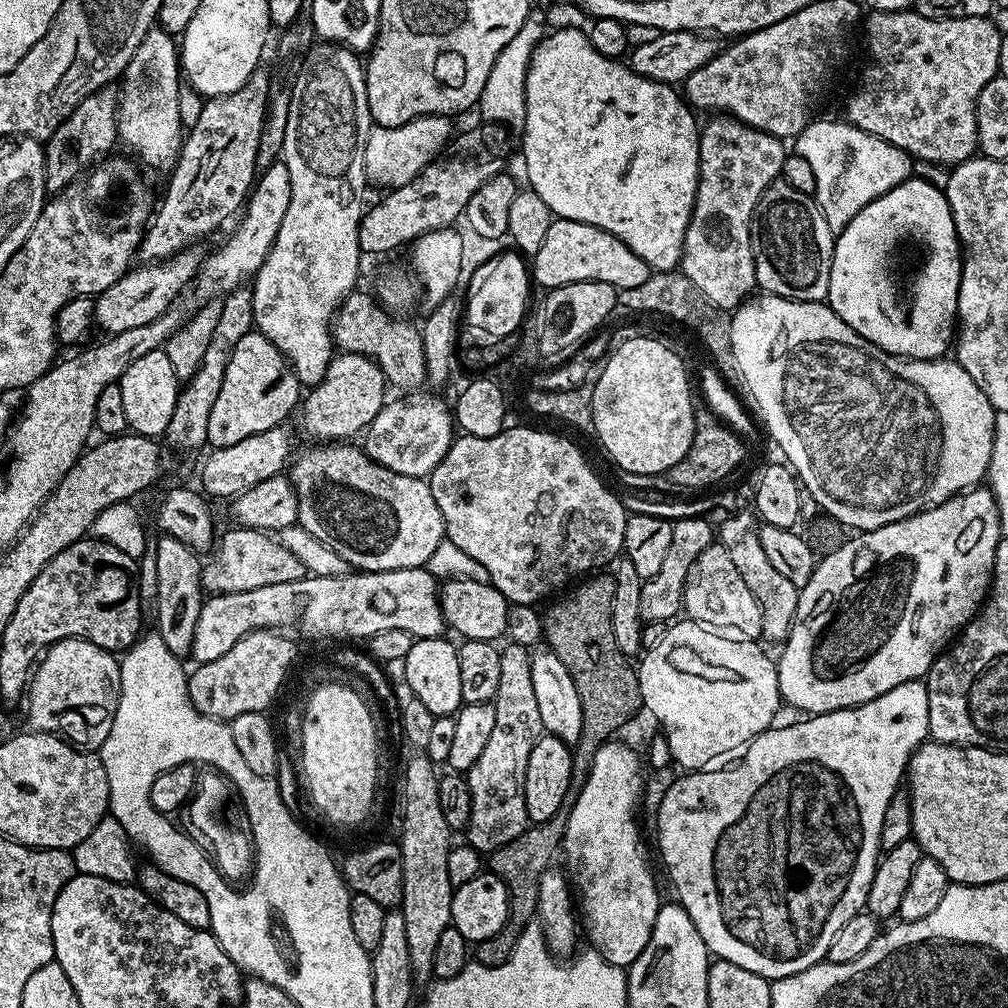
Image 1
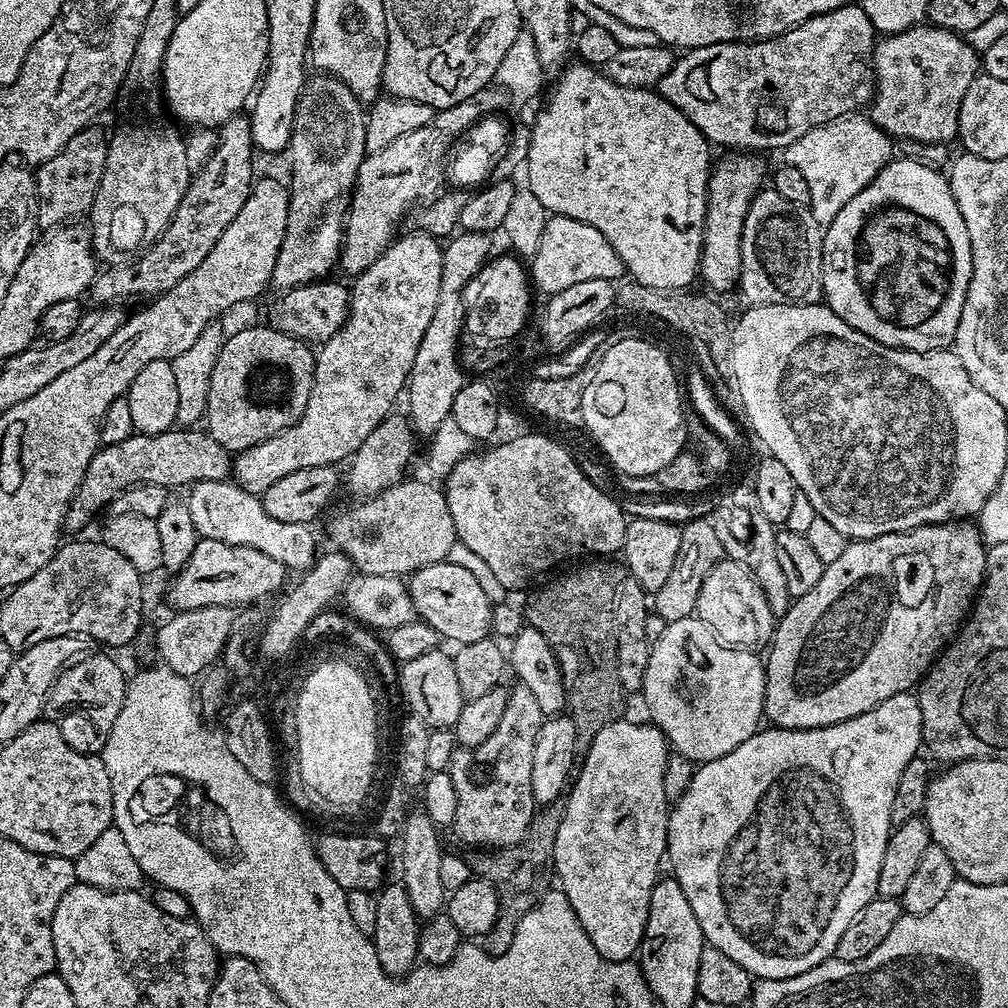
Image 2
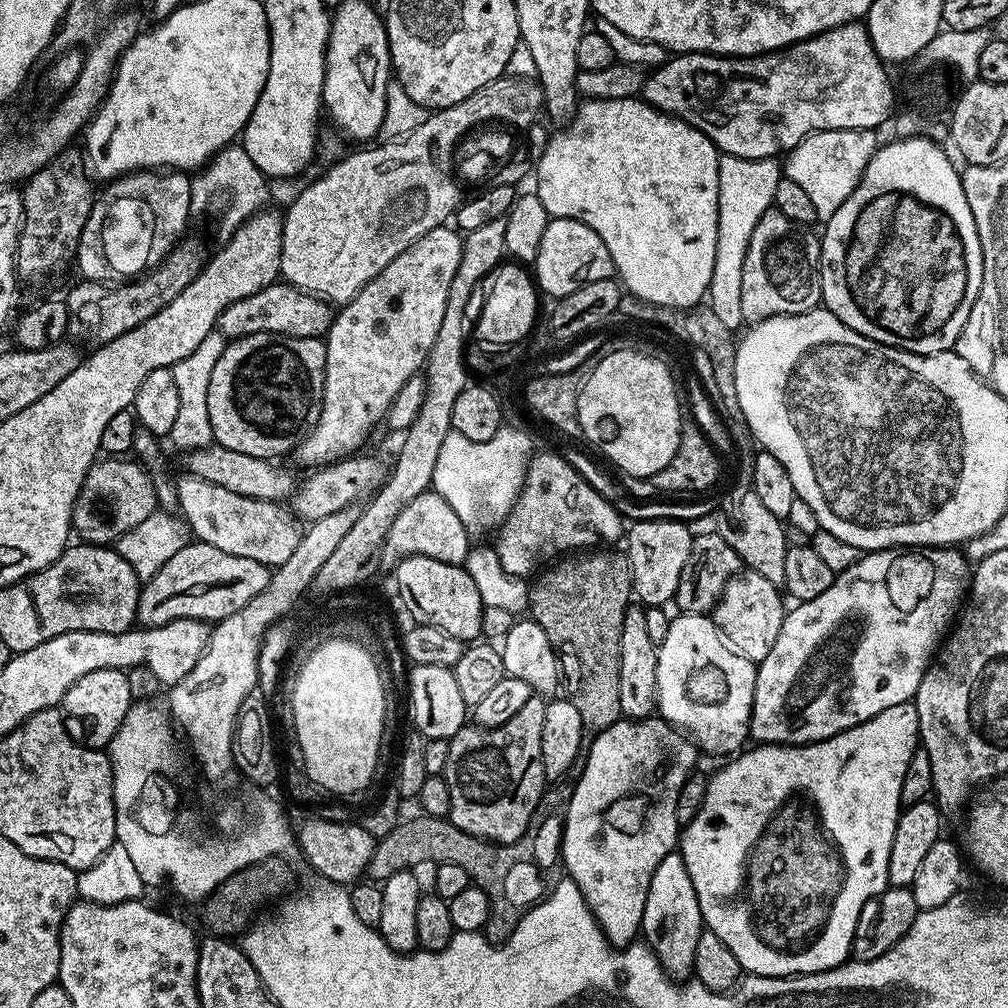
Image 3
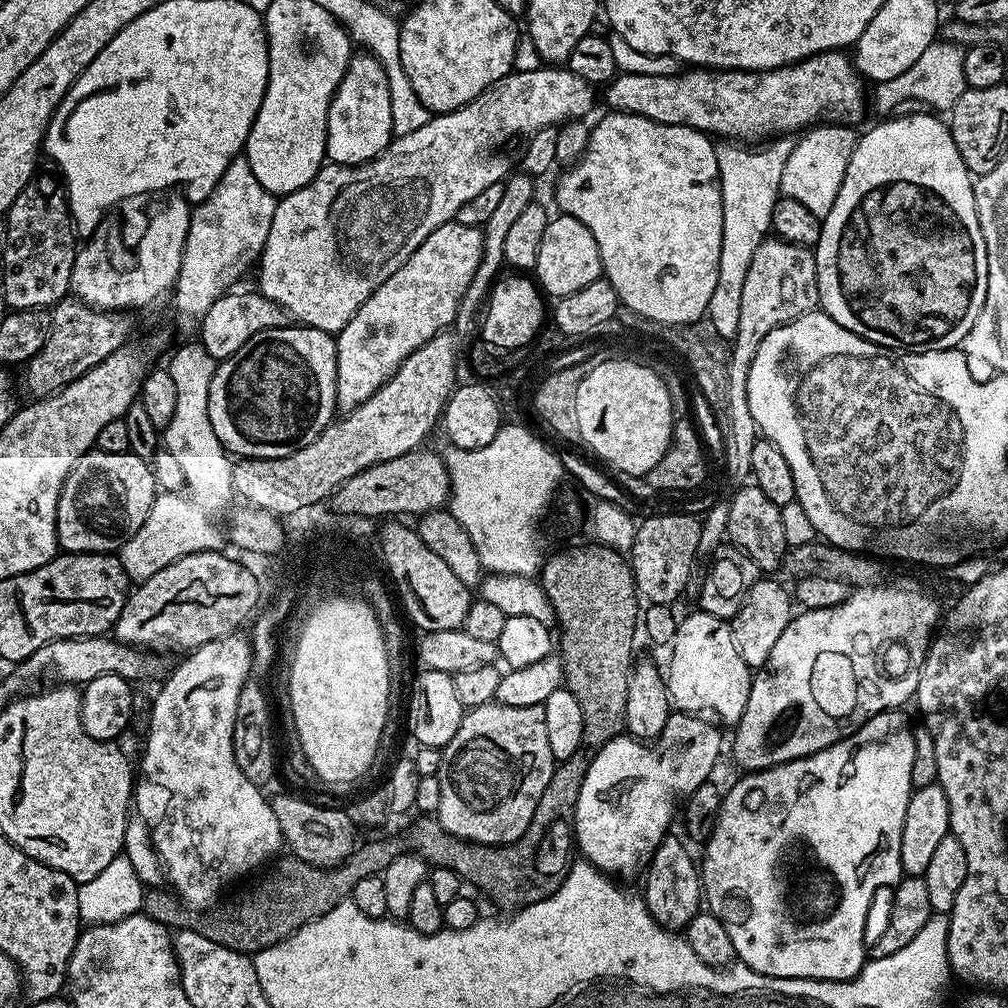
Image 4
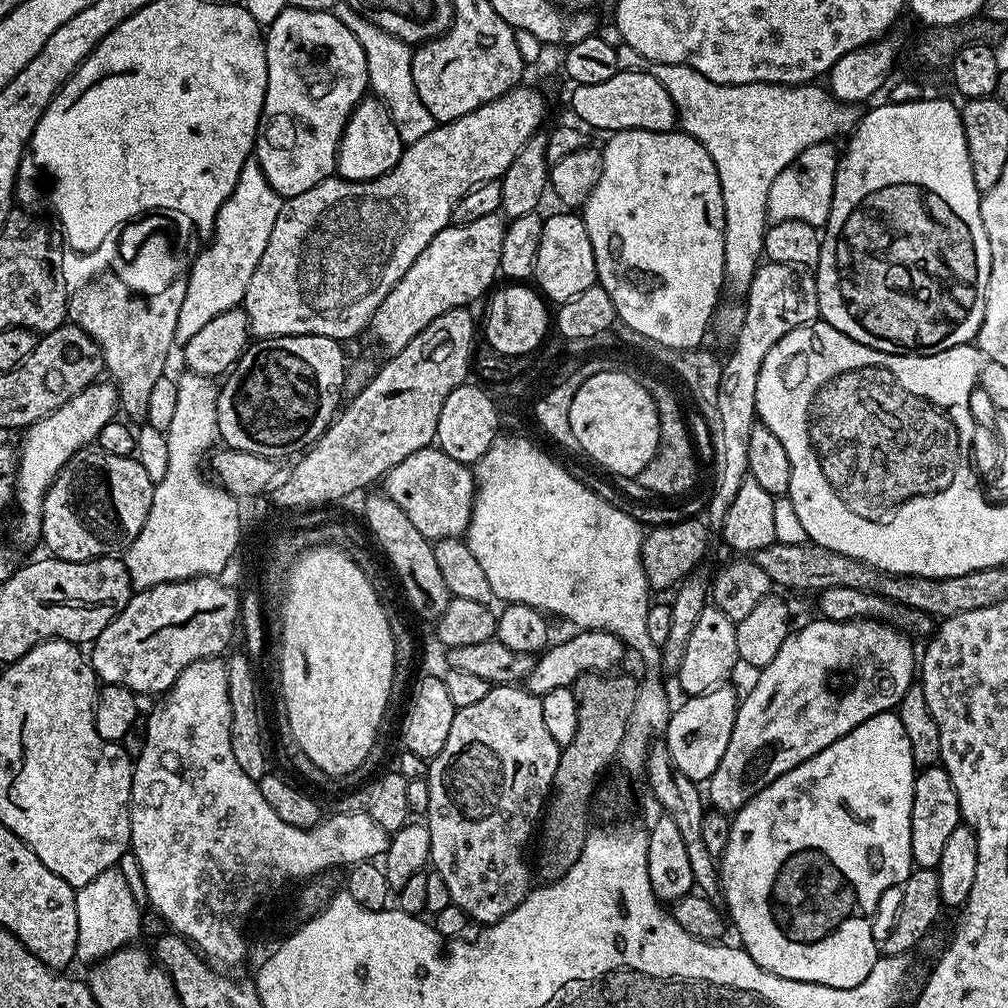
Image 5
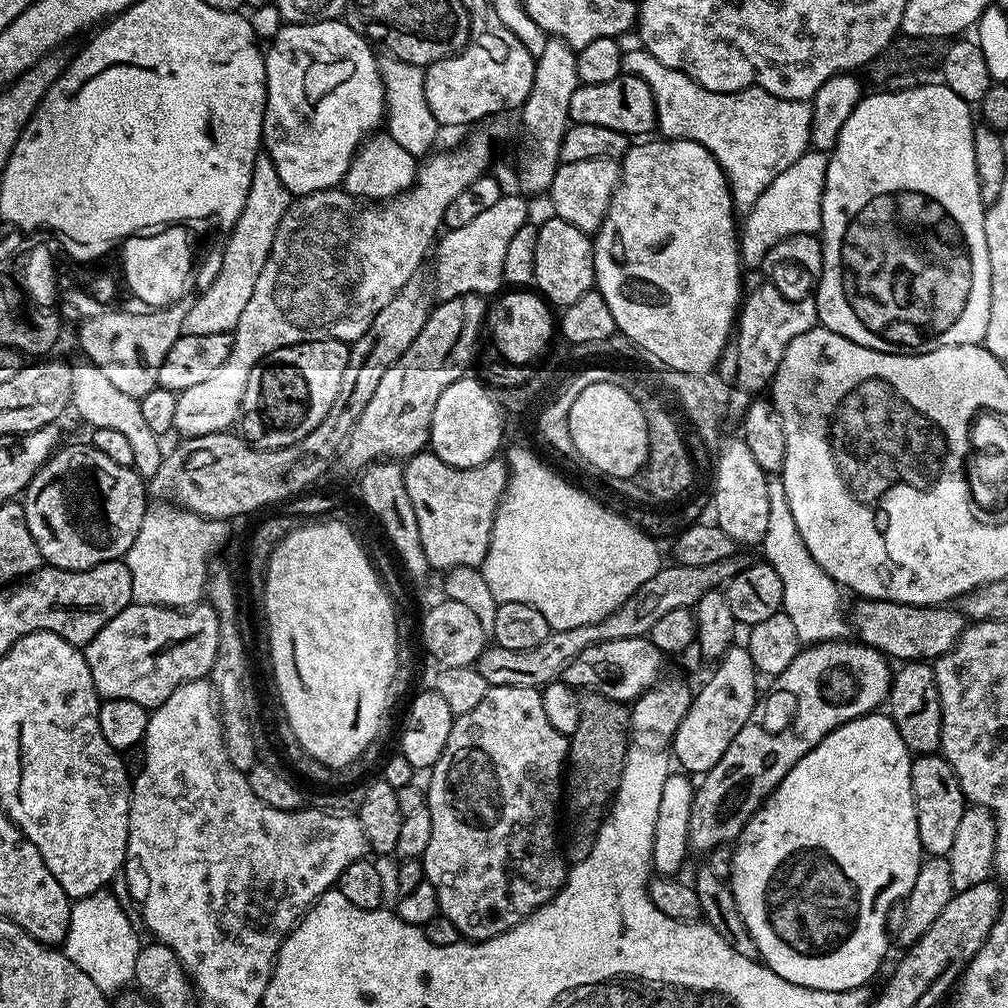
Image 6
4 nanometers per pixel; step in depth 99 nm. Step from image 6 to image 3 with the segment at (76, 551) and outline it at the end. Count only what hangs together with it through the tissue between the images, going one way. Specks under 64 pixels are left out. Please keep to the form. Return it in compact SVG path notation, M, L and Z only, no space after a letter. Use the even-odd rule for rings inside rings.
M100 458L84 475L72 507L72 532L83 543L115 545L138 522L157 511L154 484L143 465L132 458Z

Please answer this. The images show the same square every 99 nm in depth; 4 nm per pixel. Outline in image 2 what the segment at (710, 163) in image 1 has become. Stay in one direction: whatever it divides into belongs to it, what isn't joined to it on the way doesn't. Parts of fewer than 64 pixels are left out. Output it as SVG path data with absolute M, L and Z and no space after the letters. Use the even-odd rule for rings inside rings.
M728 154L725 160L717 159L715 161L712 176L708 180L708 206L706 208L706 222L704 223L704 246L700 255L700 276L710 287L716 292L728 292L731 288L735 289L740 282L740 271L742 270L742 262L744 261L744 251L742 250L742 242L744 241L744 223L746 222L746 214L750 210L750 206L754 202L754 198L766 184L766 172L764 176L764 160L765 157L760 154Z

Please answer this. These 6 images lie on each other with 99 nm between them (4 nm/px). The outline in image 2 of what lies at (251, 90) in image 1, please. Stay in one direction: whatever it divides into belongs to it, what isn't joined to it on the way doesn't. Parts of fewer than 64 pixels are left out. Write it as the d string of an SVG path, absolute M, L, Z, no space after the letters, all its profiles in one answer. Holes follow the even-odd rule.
M236 114L232 119L223 121L218 128L219 140L216 152L206 162L199 171L193 175L189 189L186 190L185 197L177 208L172 221L166 226L161 236L154 241L147 250L141 251L129 264L124 264L121 268L112 268L109 272L101 271L97 275L96 281L87 290L87 299L92 299L96 306L120 306L123 300L136 300L139 296L155 298L161 296L166 290L178 286L186 274L191 274L196 267L202 266L202 261L206 259L206 254L214 250L214 242L222 238L222 230L234 222L238 210L246 203L246 198L250 198L250 190L254 183L252 176L252 152L254 145L252 142L252 121L247 115Z

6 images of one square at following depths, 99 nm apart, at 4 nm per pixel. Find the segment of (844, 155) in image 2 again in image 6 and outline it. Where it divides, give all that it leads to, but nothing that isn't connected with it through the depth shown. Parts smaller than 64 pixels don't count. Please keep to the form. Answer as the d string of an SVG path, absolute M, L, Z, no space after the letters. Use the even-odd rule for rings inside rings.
M806 151L802 158L798 158L798 162L786 166L786 170L782 170L782 174L778 174L778 178L774 178L774 182L770 182L766 190L762 190L762 198L754 202L738 228L740 258L745 269L759 269L770 246L782 242L782 238L790 238L794 234L815 236L820 232L828 158L827 152Z

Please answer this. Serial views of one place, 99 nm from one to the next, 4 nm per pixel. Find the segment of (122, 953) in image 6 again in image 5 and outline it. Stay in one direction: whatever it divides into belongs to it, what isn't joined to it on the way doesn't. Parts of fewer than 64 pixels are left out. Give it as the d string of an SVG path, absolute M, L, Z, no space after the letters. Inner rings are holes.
M119 867L108 868L86 886L76 891L78 910L78 946L76 957L90 964L108 956L118 949L131 945L138 938L142 908L136 904L136 896L127 876Z

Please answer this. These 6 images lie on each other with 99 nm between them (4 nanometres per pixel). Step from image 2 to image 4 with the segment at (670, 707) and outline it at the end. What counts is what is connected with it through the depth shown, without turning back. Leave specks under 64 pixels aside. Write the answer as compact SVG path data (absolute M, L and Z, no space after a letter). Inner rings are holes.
M703 610L695 611L676 625L676 636L670 645L672 657L666 667L668 695L681 712L711 714L721 725L734 726L746 710L753 669L742 662L742 654L738 654L734 646L729 621L714 618L714 614Z

